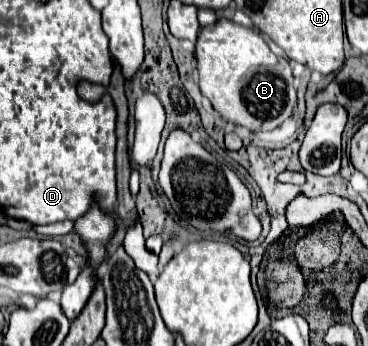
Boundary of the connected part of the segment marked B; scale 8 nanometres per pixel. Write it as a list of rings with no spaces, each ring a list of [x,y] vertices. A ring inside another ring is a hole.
[[[228,18],[204,26],[196,40],[196,62],[200,72],[200,90],[224,120],[254,132],[274,130],[292,116],[296,106],[292,68],[286,58],[270,52],[256,30],[240,26]]]

